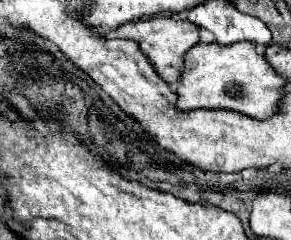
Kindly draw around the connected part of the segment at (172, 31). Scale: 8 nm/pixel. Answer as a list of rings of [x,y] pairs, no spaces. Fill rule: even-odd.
[[[147,18],[147,20],[137,20],[137,22],[127,22],[119,26],[117,30],[107,30],[101,34],[103,38],[127,38],[139,44],[141,52],[149,58],[161,80],[167,84],[175,84],[179,80],[179,74],[183,70],[183,54],[199,42],[199,32],[197,26],[187,22],[187,20],[175,20],[175,18]]]

